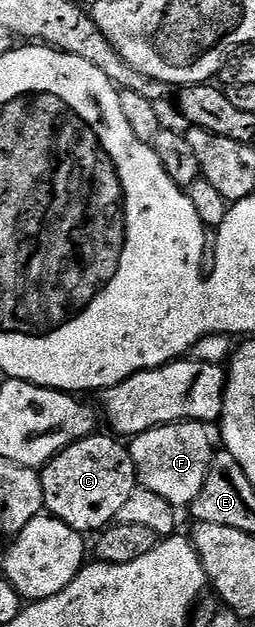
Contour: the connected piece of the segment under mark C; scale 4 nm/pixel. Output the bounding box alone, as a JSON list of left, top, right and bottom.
[39,433,137,533]

